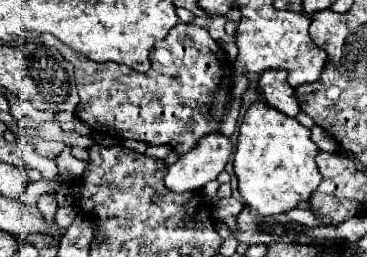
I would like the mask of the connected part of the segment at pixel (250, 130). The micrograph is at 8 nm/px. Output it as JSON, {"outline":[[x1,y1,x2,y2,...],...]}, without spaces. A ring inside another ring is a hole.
{"outline":[[258,99,244,115,234,155,234,171,242,201,254,215,262,217,294,209,300,201,310,199,320,183,320,171,314,161,316,155,318,147,310,139,310,129,300,125,294,117,274,111,264,99]]}

